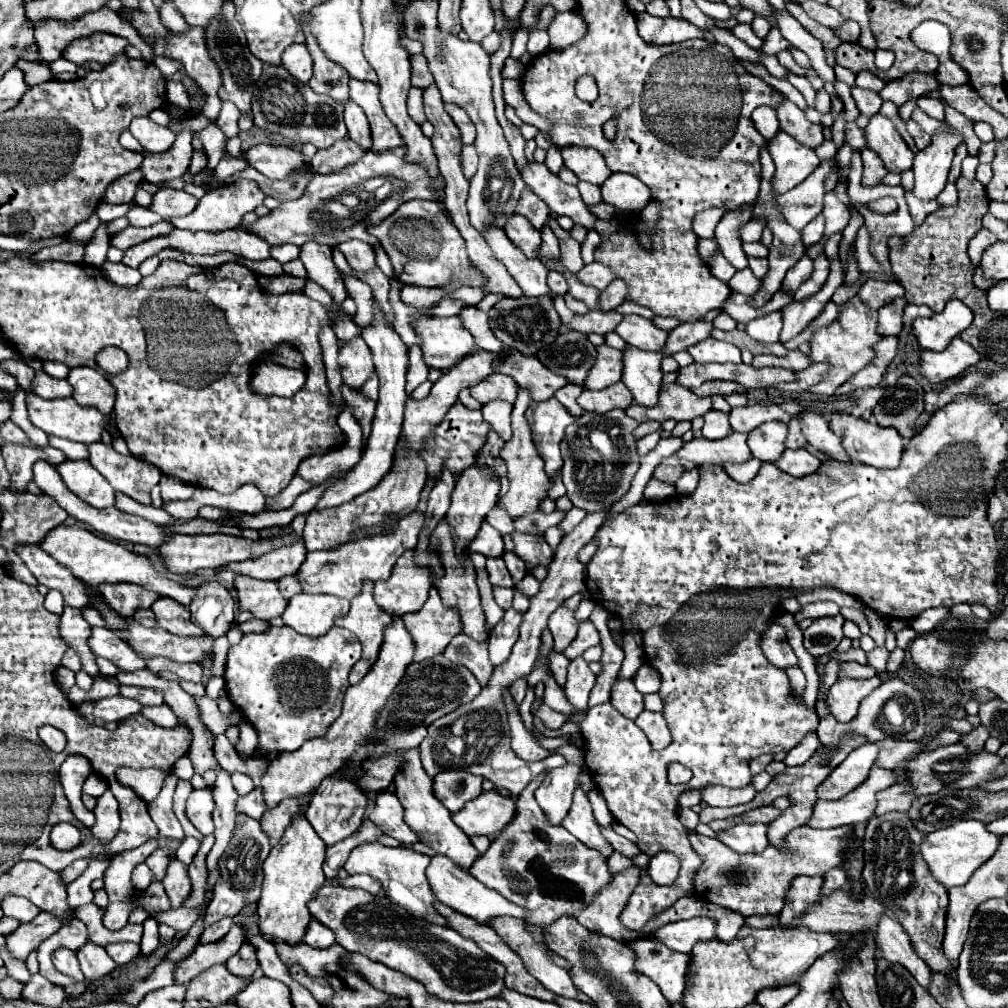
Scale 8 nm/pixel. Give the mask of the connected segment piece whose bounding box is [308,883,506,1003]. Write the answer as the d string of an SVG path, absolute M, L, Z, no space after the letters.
M322 885L308 903L314 919L336 933L336 943L346 951L364 951L370 959L384 963L404 975L418 979L440 999L456 1003L476 1003L496 999L506 989L502 963L486 955L472 939L464 939L454 929L436 927L412 919L402 907L388 901L388 897L370 895L362 889L344 889L336 885Z

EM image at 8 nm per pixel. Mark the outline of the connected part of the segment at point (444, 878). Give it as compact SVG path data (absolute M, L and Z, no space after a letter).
M436 855L432 857L432 863L428 865L428 881L432 885L432 891L436 891L436 899L448 907L452 907L454 911L468 915L472 919L476 919L478 923L488 923L494 917L518 917L524 919L528 915L528 911L516 903L510 903L508 899L504 899L498 891L488 889L484 883L480 883L478 879L474 879L466 869L462 869L458 863L454 863L452 859L444 857L444 855Z

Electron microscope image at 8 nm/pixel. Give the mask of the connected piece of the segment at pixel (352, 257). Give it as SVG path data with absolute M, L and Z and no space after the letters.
M344 241L338 245L338 249L344 253L344 257L348 259L348 265L354 271L366 273L370 269L376 267L376 257L374 257L374 249L368 243L360 243L360 241Z

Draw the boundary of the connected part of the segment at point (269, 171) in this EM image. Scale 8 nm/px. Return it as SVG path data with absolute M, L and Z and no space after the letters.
M254 145L244 153L246 163L260 171L262 175L270 179L286 179L294 171L306 169L306 159L302 153L290 149L290 147L278 147L278 145Z

